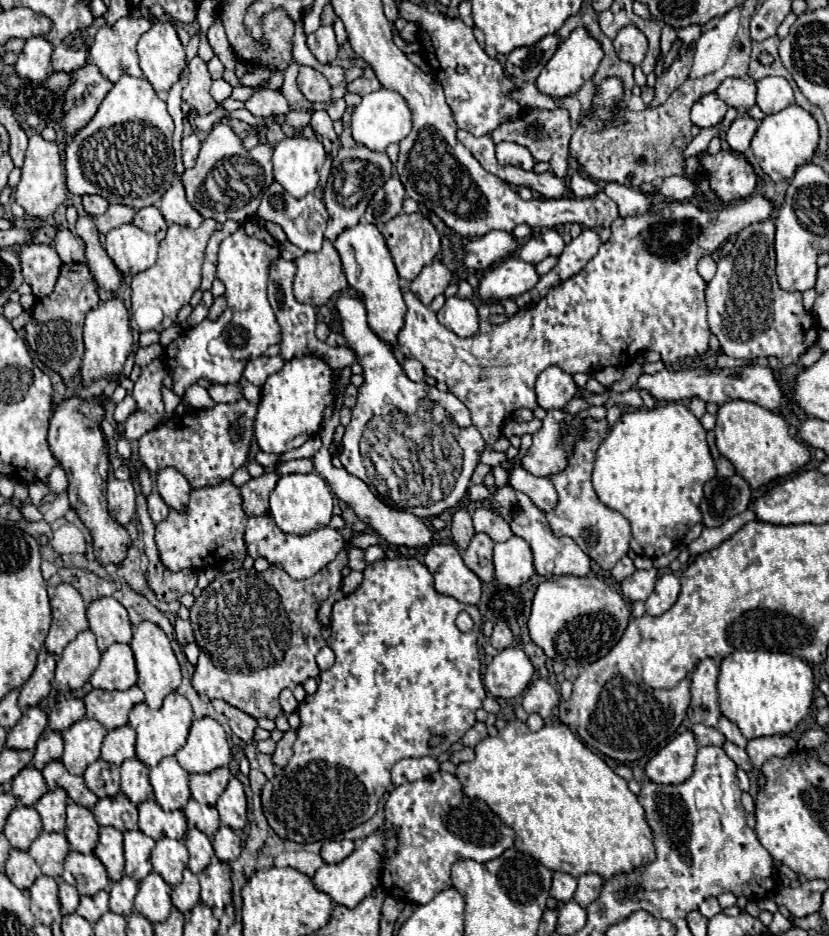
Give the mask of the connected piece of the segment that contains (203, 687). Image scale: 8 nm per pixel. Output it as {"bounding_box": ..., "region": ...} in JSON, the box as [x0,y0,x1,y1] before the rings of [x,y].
{"bounding_box":[190,549,348,719],"region":[[[342,549],[332,563],[328,563],[322,571],[304,581],[292,579],[276,565],[268,567],[264,573],[236,569],[230,573],[222,573],[218,579],[214,579],[190,609],[190,623],[194,627],[194,637],[200,647],[200,659],[192,677],[194,689],[210,699],[224,699],[226,703],[238,707],[254,719],[276,719],[282,713],[278,703],[280,691],[284,687],[294,689],[308,677],[320,675],[320,669],[316,665],[316,653],[326,645],[326,641],[320,635],[322,625],[318,621],[318,607],[328,595],[340,589],[342,569],[346,565],[348,551]]]}

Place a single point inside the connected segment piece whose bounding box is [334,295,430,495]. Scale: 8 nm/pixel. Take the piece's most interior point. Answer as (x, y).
(386, 387)

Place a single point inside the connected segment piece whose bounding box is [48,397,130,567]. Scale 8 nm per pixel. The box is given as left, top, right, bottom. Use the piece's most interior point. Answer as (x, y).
(75, 437)

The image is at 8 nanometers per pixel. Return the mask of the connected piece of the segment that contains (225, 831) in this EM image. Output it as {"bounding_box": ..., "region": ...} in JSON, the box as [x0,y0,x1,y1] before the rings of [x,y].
{"bounding_box":[214,825,242,863],"region":[[[220,825],[218,833],[214,835],[214,851],[216,851],[216,857],[224,863],[232,863],[238,859],[240,855],[240,847],[242,847],[242,839],[238,837],[238,831],[226,827],[226,825]]]}

